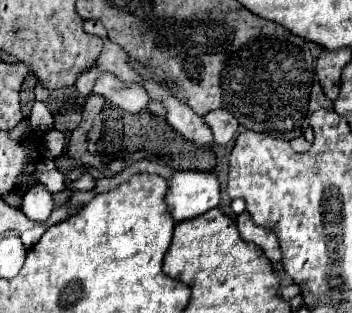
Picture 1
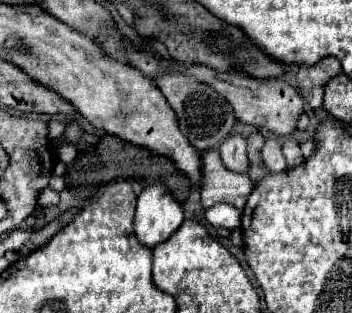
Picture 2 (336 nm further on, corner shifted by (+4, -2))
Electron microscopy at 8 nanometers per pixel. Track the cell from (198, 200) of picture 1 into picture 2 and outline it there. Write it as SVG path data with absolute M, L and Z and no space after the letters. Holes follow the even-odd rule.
M148 186L138 196L134 234L140 244L154 248L168 240L184 222L182 206L164 186Z

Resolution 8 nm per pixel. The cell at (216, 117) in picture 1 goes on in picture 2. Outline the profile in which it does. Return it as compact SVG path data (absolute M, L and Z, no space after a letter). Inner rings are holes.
M228 136L220 148L220 160L224 162L224 166L232 172L240 172L240 174L248 174L248 156L246 156L246 140L242 136Z

